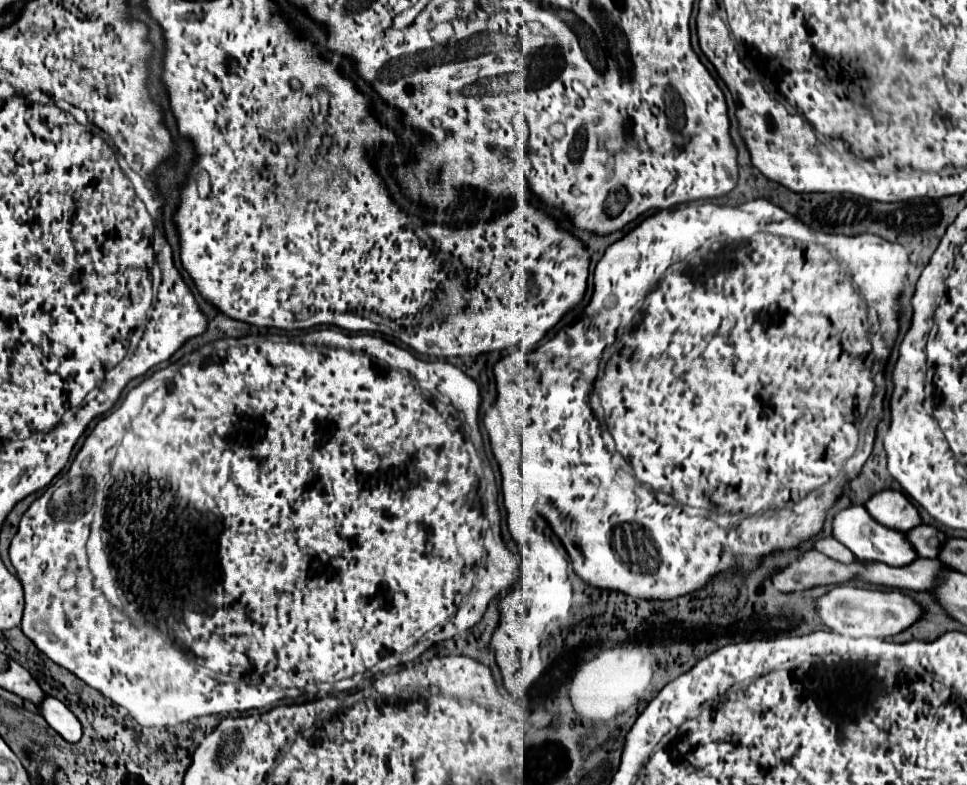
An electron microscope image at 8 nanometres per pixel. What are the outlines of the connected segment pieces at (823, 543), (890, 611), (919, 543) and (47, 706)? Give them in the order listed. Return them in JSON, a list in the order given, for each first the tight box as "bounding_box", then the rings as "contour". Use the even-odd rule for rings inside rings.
[{"bounding_box":[814,539,856,565],"contour":[[[818,539],[814,545],[816,545],[816,549],[818,549],[820,553],[828,555],[828,557],[834,559],[834,561],[846,563],[846,565],[856,559],[854,553],[852,553],[848,547],[844,547],[840,541],[836,541],[836,539]]]},{"bounding_box":[816,585,924,639],"contour":[[[838,585],[824,597],[820,597],[816,603],[818,617],[836,633],[850,635],[850,637],[878,637],[886,639],[892,635],[898,635],[906,631],[910,625],[920,621],[924,615],[924,609],[920,603],[916,603],[912,597],[904,595],[898,589],[892,591],[872,591],[872,589],[860,589],[850,585]]]},{"bounding_box":[906,525,946,559],"contour":[[[922,525],[922,527],[916,527],[914,531],[908,531],[906,533],[910,543],[914,545],[914,549],[918,551],[920,557],[928,557],[928,559],[934,559],[940,555],[944,543],[946,543],[946,533],[938,531],[936,527],[930,527],[930,525]]]},{"bounding_box":[40,697,82,743],"contour":[[[46,697],[46,703],[40,707],[42,717],[48,721],[48,725],[68,743],[78,743],[82,737],[82,725],[76,719],[76,715],[58,699]]]}]

